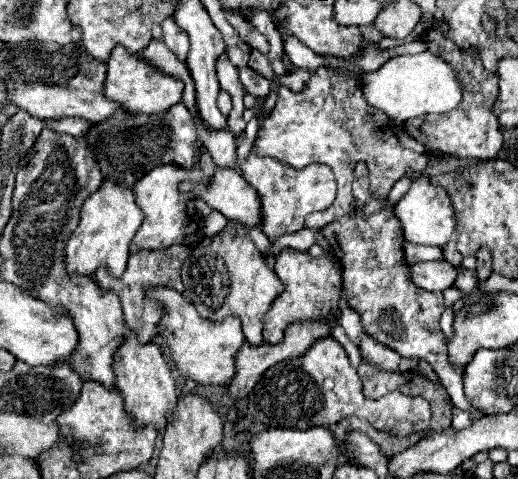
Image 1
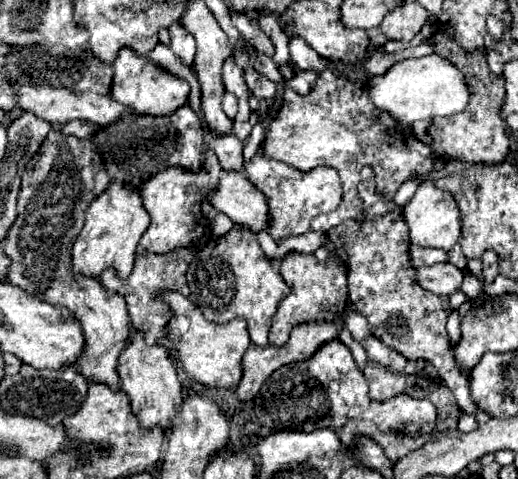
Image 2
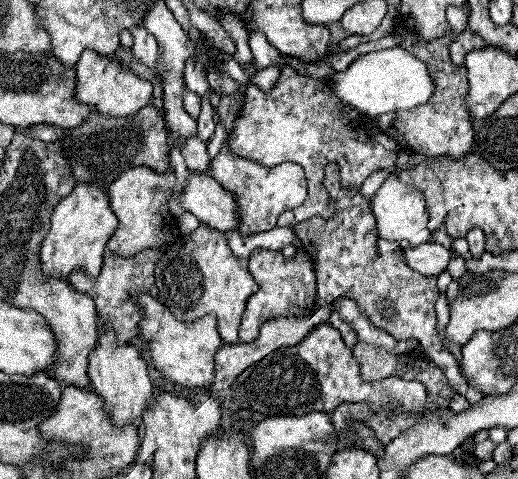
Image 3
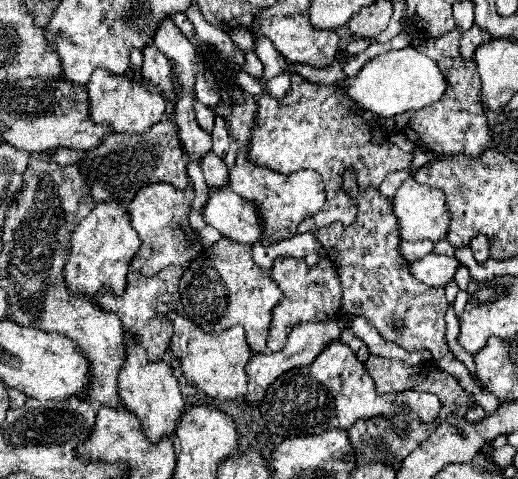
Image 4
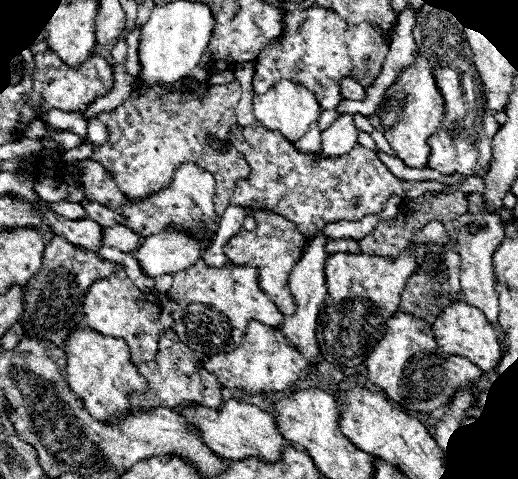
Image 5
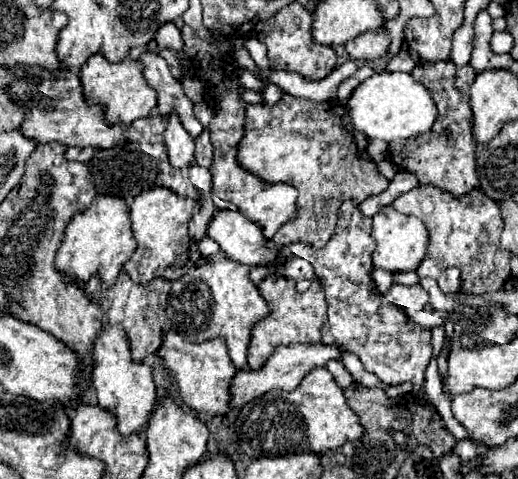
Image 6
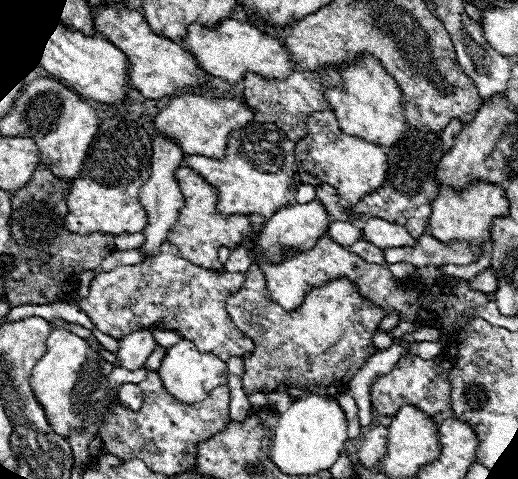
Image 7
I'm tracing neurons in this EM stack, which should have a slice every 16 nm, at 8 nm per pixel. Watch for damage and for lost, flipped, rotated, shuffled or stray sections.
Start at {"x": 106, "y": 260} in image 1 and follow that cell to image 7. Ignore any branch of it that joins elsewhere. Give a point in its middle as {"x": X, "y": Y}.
{"x": 368, "y": 106}

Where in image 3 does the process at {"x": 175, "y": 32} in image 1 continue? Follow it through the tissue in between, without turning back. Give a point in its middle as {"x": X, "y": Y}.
{"x": 147, "y": 50}

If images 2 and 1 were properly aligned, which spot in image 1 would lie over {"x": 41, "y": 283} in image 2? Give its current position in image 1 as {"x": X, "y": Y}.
{"x": 36, "y": 281}

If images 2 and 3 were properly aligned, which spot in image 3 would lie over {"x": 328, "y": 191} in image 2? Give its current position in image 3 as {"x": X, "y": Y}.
{"x": 294, "y": 187}

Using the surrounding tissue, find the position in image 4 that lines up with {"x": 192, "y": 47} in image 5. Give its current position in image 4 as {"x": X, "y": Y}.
{"x": 406, "y": 100}

